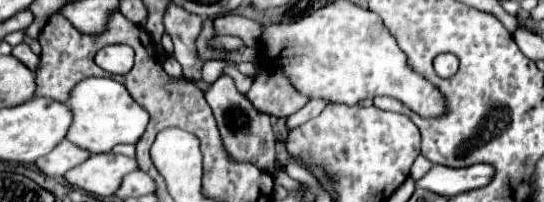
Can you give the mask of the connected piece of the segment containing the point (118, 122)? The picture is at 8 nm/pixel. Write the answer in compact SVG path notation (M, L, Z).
M87 78L79 82L69 98L69 106L75 114L75 122L71 124L67 138L93 154L111 152L117 144L137 144L149 124L149 112L113 78Z

